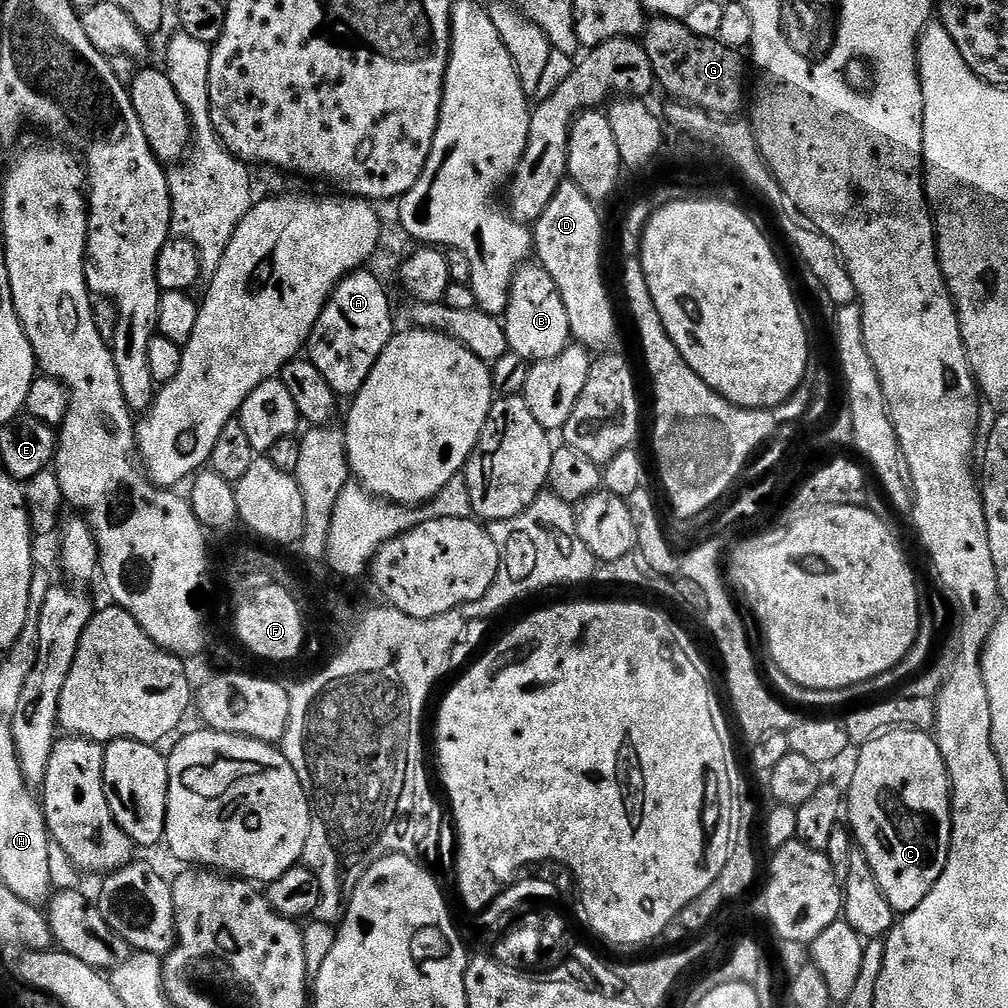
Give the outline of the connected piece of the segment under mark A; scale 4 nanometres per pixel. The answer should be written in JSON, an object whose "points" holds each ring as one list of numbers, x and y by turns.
{"points":[[369,270,349,273,326,302,314,330,306,341,306,356,330,382,337,397,351,398,370,378,382,350,392,340,398,325,392,321,392,304,384,284]]}

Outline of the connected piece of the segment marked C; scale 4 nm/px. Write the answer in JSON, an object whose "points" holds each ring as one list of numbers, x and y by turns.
{"points":[[893,728,890,732,883,732,881,736,876,736,870,742,859,745,858,752,860,752,860,757,857,758,856,769,852,772,852,785,846,788,846,824,858,845,859,851,863,852,866,862,870,862,870,870,874,870,874,878,878,878,878,886,882,886,882,894,886,894,886,902,890,902,890,906,897,914,903,914,914,910,914,906,918,906,918,902,922,902,922,898,926,898,926,894,930,894,930,890,934,890,934,882,938,882,938,878,942,878,942,870,948,861,948,851,952,841,952,787,946,770,946,762,942,762,942,750,938,750,935,735,927,732,916,732,913,728]]}

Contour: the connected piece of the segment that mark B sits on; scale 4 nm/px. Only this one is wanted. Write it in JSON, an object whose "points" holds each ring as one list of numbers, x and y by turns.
{"points":[[525,262,514,274,512,289,508,292,508,308,503,314,502,323,506,330,508,350,522,354,522,358,532,364,558,358,558,354,565,352,572,340,570,318,566,315,562,294,558,294,554,278,546,274,539,262]]}

